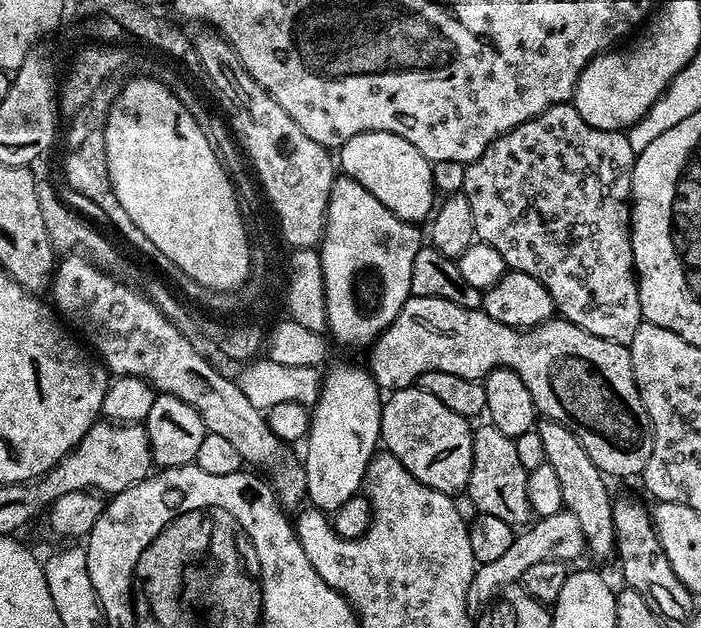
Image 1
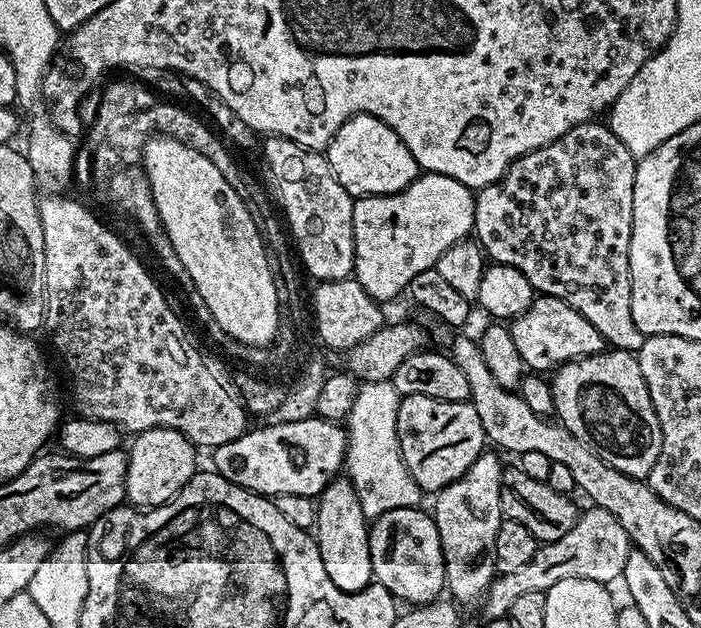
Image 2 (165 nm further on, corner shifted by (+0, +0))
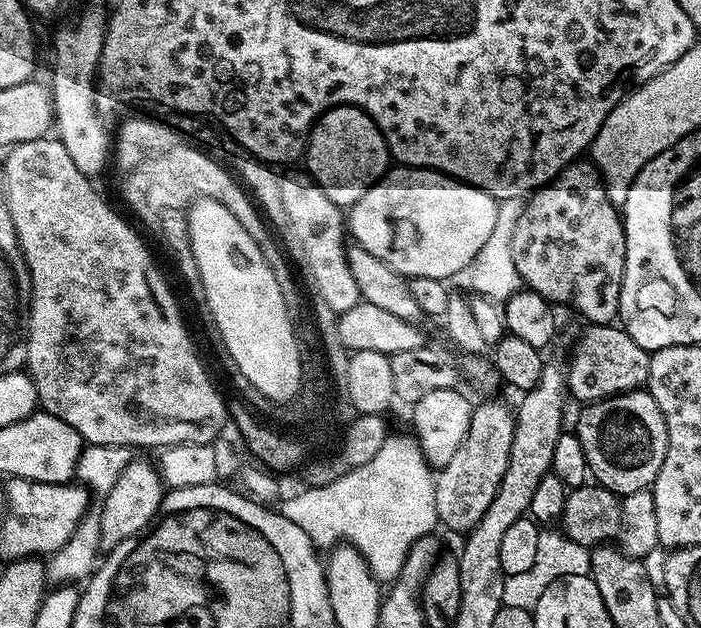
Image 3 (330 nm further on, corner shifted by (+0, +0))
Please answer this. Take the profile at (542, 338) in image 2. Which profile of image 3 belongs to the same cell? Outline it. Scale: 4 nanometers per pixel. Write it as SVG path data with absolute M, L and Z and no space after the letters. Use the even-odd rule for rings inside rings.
M593 324L585 327L580 336L580 356L566 364L566 388L576 400L591 402L605 400L608 396L617 396L623 392L643 389L648 383L650 353L638 346L623 327L612 324Z

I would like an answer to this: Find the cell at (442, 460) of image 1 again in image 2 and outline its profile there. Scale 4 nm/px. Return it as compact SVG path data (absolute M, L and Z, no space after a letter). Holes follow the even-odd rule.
M410 394L400 397L397 436L405 466L409 468L414 482L418 484L421 490L425 493L429 492L429 494L438 493L446 486L450 486L450 482L462 478L462 474L466 474L466 470L470 470L470 466L486 448L482 421L478 419L478 410L474 410L472 403L468 400L446 402L438 398L426 398L426 394Z

